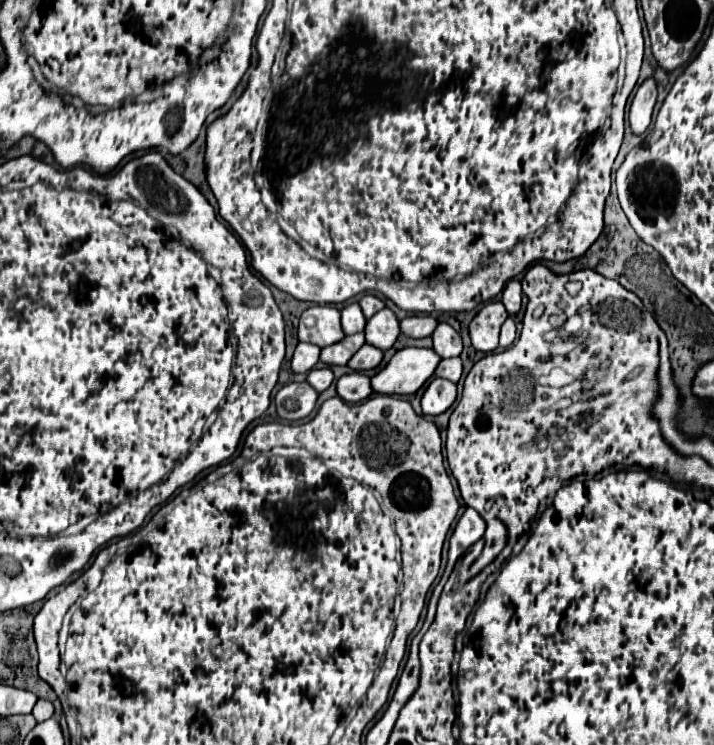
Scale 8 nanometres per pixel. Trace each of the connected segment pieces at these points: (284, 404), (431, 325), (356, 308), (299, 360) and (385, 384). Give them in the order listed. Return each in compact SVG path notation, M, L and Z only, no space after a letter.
M290 383L284 385L276 395L276 409L282 419L298 421L308 417L318 401L318 391L310 387L310 383Z
M412 315L400 321L400 329L408 337L428 337L434 333L438 321L432 315Z
M350 303L348 307L342 309L342 329L346 335L360 333L364 331L364 327L366 327L366 317L358 303Z
M298 343L294 357L292 357L292 371L294 373L308 373L320 361L320 347L312 343Z
M406 347L398 351L390 363L372 377L372 389L382 395L416 393L436 371L442 357L434 349Z

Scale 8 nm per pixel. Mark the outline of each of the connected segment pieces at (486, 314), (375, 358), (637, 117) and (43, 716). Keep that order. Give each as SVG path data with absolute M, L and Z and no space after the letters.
M490 301L486 303L478 315L470 323L470 339L474 349L490 353L498 347L498 335L500 327L506 321L508 313L502 305L502 301Z
M364 345L348 363L350 369L354 371L370 371L370 369L376 369L380 363L382 363L382 357L384 353L378 349L378 347L372 347L372 345Z
M648 77L636 91L630 107L630 127L634 133L644 133L652 121L652 111L656 103L656 81Z
M38 699L32 715L36 717L38 723L40 723L40 721L46 721L46 719L50 719L50 717L54 715L54 705L52 705L48 699Z

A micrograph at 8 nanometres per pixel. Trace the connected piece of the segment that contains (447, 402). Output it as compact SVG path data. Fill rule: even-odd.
M432 379L424 391L422 397L422 411L424 415L440 415L446 409L452 407L452 403L456 401L456 383L448 381L448 379Z

